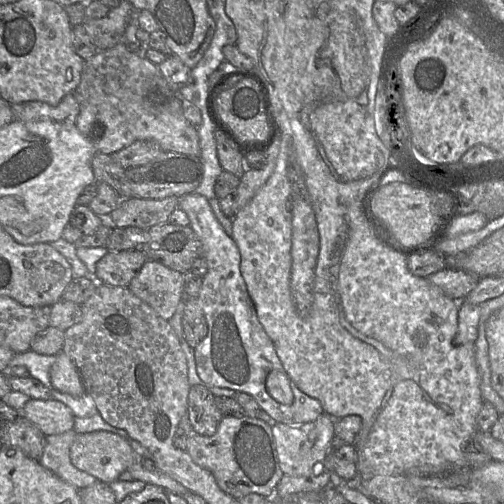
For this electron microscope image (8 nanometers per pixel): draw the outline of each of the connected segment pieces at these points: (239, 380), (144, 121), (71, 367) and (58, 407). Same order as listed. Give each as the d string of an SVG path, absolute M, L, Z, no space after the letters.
M196 192L179 197L178 207L190 220L190 226L202 244L202 256L208 264L208 272L202 278L198 300L204 312L208 333L196 346L196 370L202 383L208 387L229 388L251 395L260 407L277 423L300 426L313 422L322 414L319 400L303 393L287 375L294 401L285 405L274 400L266 389L266 378L273 370L286 372L273 342L258 319L254 303L241 275L241 255L232 237L228 236L216 218L209 200Z
M124 43L108 50L98 50L92 57L85 60L81 81L73 92L79 103L76 126L81 134L93 144L97 152L113 154L137 140L149 140L157 142L162 151L200 157L197 127L184 117L182 98L176 95L164 103L153 103L148 99L148 81L156 73L161 73L158 65L143 55L130 52Z
M64 352L57 354L57 359L50 369L52 386L66 394L79 397L85 393L81 375L71 358Z
M30 399L20 412L45 436L62 434L74 427L75 416L72 410L54 399Z

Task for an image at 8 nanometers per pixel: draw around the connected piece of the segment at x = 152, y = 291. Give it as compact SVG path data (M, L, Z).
M147 259L128 288L167 321L185 299L183 274L152 259Z

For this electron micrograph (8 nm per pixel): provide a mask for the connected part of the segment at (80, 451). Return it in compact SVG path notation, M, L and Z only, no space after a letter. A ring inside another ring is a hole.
M106 431L77 434L70 448L70 458L78 470L106 484L118 480L135 463L130 444Z

